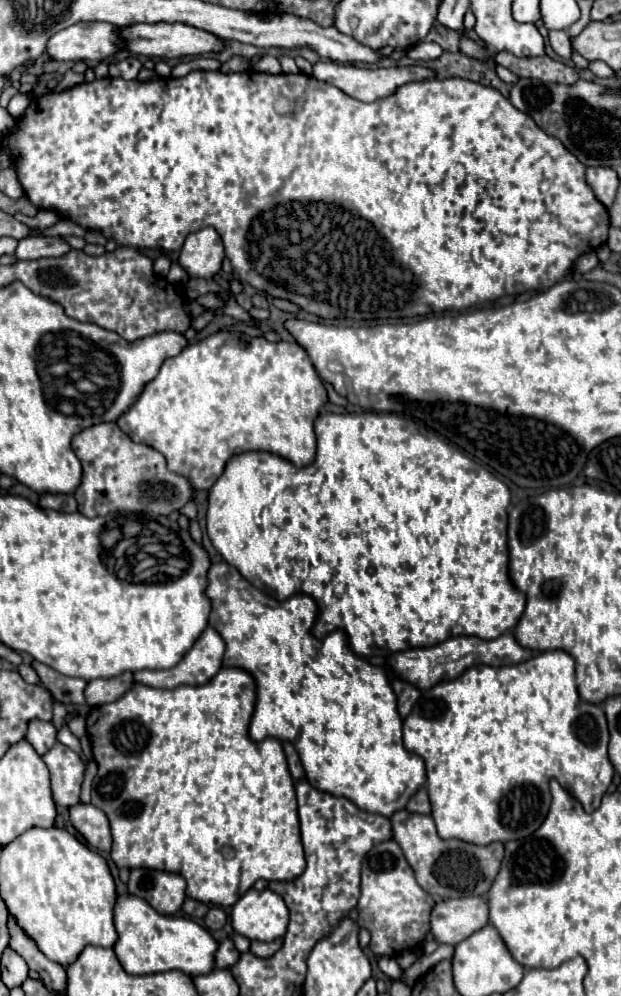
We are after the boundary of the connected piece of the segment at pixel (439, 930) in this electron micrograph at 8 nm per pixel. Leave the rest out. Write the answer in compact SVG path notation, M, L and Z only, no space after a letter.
M456 897L436 901L430 915L430 933L438 943L456 945L488 923L484 897Z

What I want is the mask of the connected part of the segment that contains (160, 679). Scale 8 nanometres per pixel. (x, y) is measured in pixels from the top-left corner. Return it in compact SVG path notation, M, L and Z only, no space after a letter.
M206 627L176 667L162 671L134 671L134 681L162 689L172 689L178 685L204 685L212 679L212 675L216 675L216 671L220 671L222 655L222 637L212 627Z

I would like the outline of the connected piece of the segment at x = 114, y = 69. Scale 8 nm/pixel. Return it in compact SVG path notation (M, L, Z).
M128 57L124 61L118 61L118 63L110 65L110 77L122 77L122 79L130 81L130 79L136 79L140 69L142 69L142 63L134 57Z

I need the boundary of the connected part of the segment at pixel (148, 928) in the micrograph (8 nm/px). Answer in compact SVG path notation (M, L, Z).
M120 895L114 905L114 925L118 931L114 953L126 973L148 975L178 969L196 977L214 969L214 951L218 943L204 927L188 917L166 917L148 907L148 903L136 895Z

